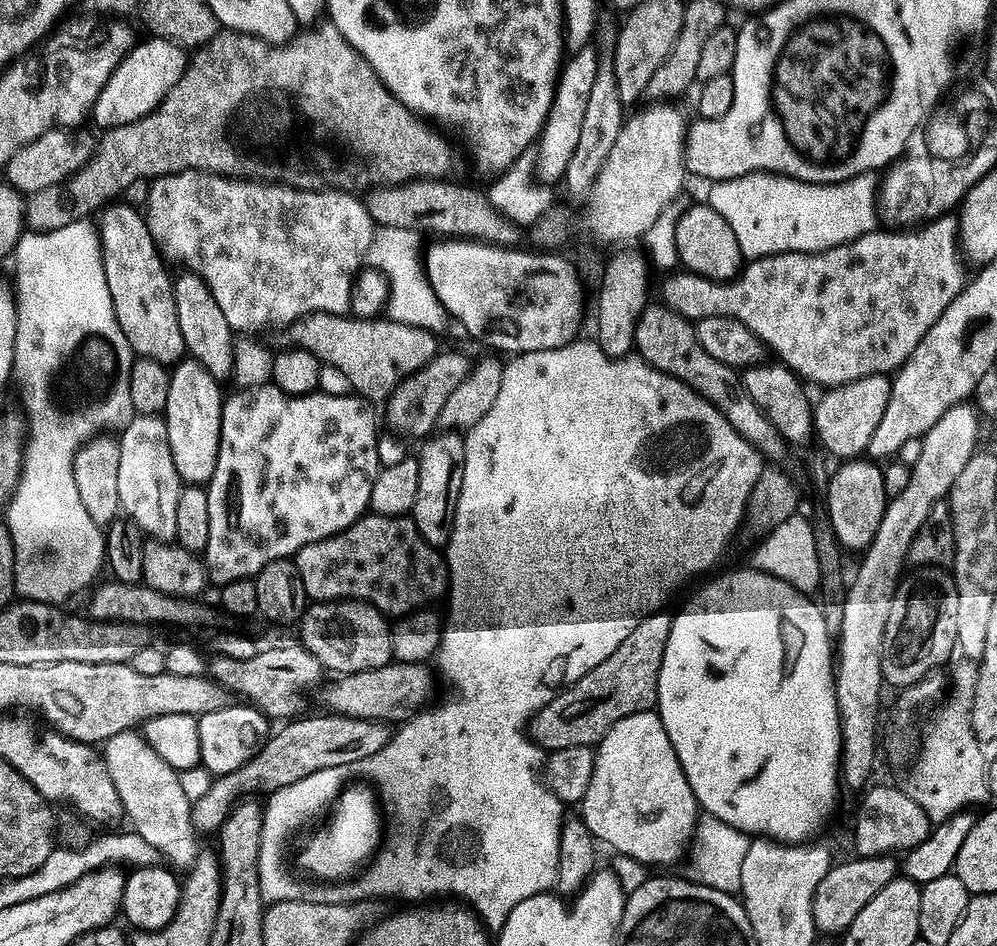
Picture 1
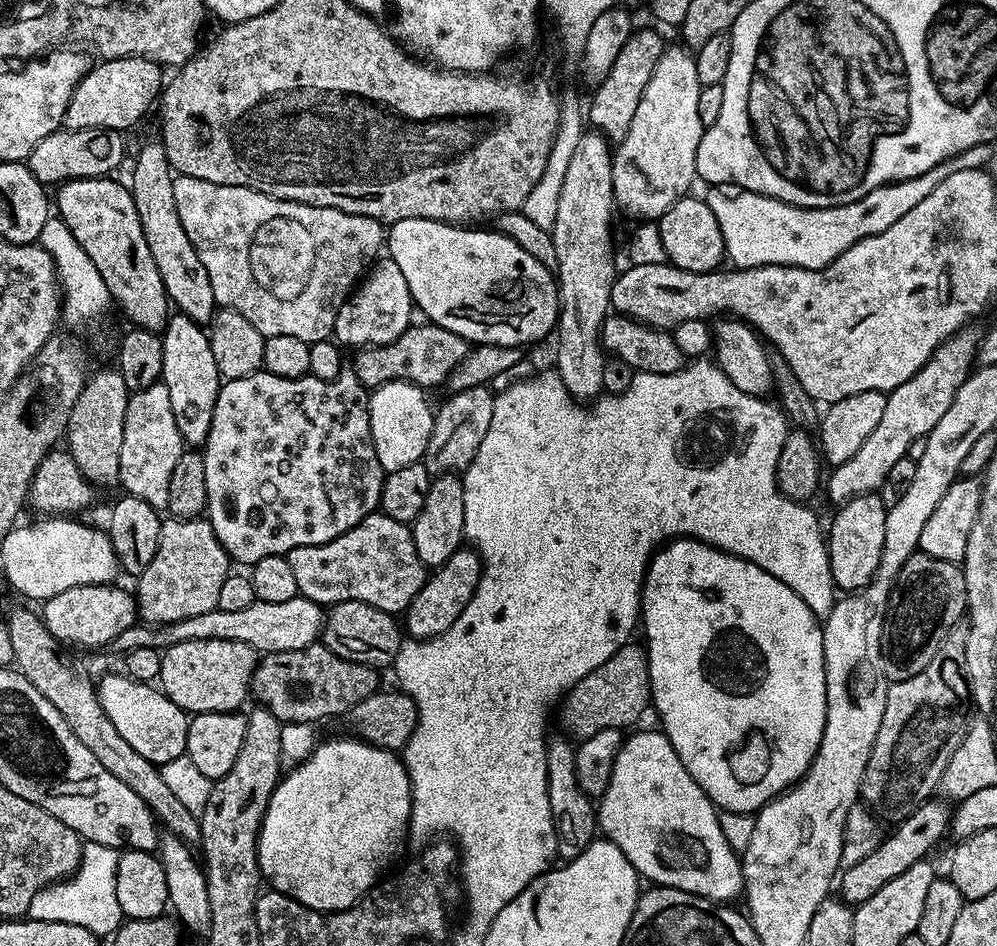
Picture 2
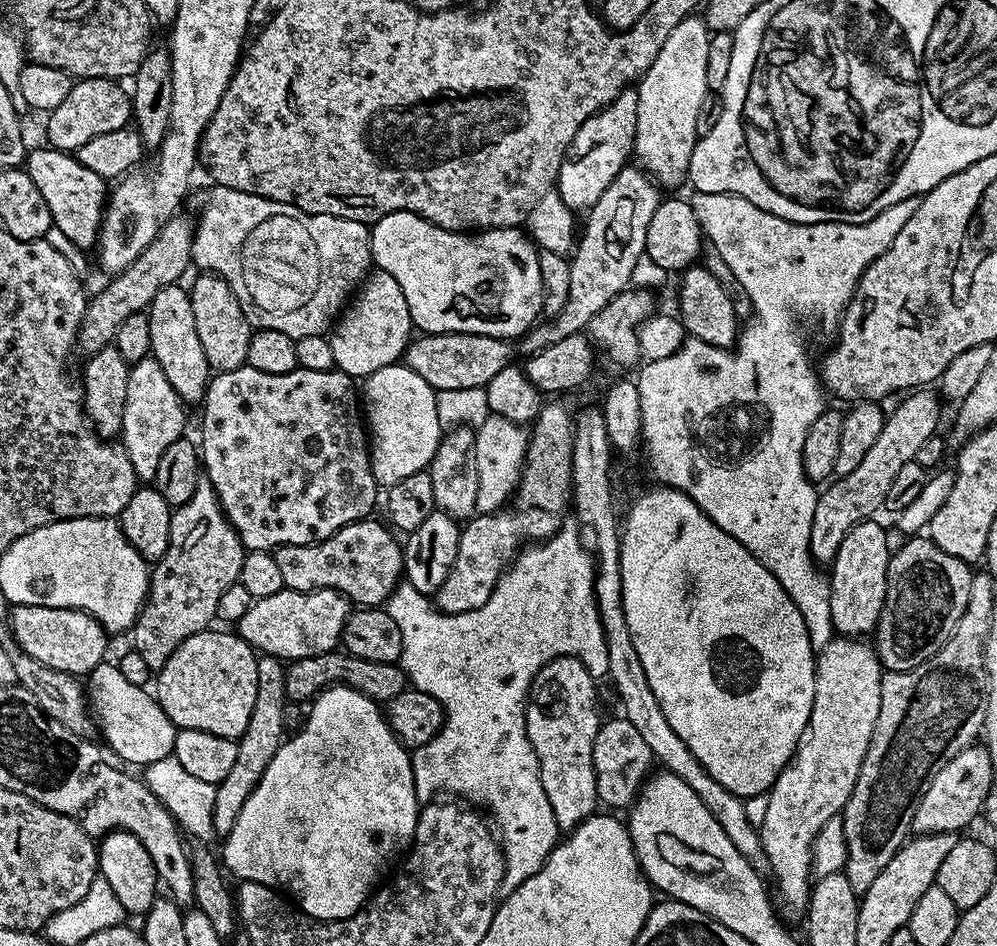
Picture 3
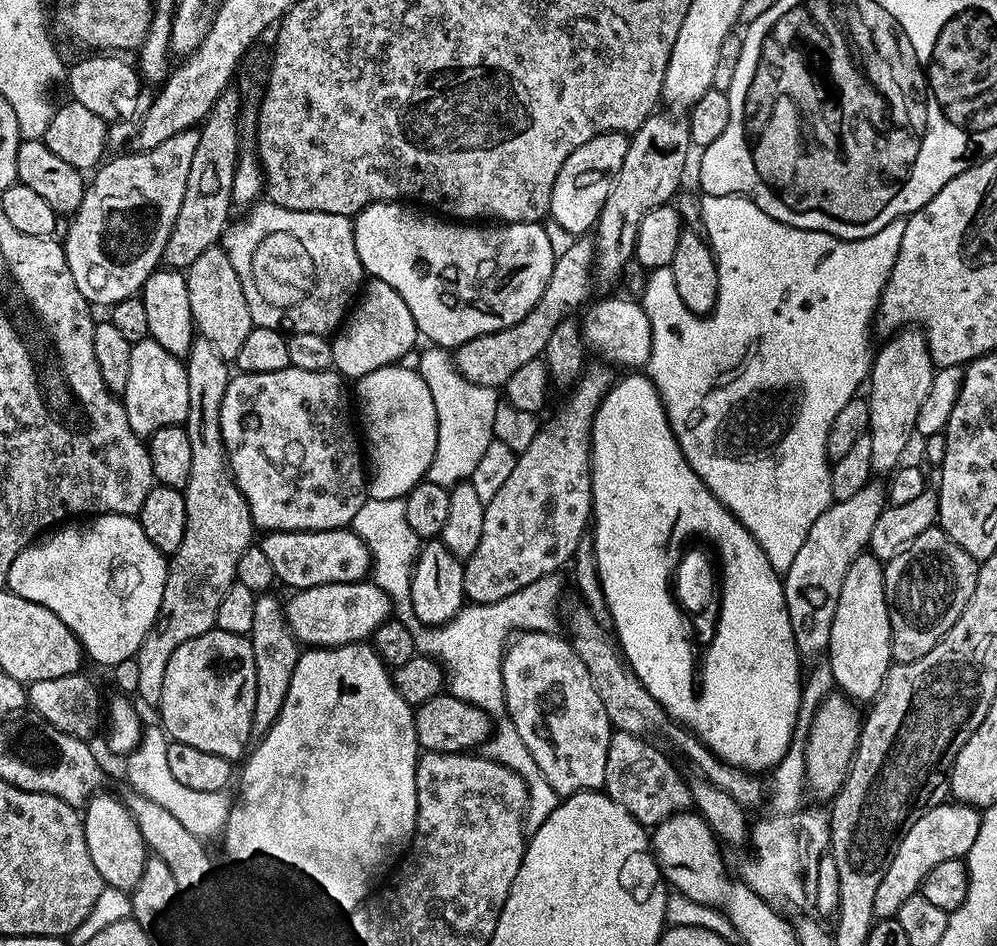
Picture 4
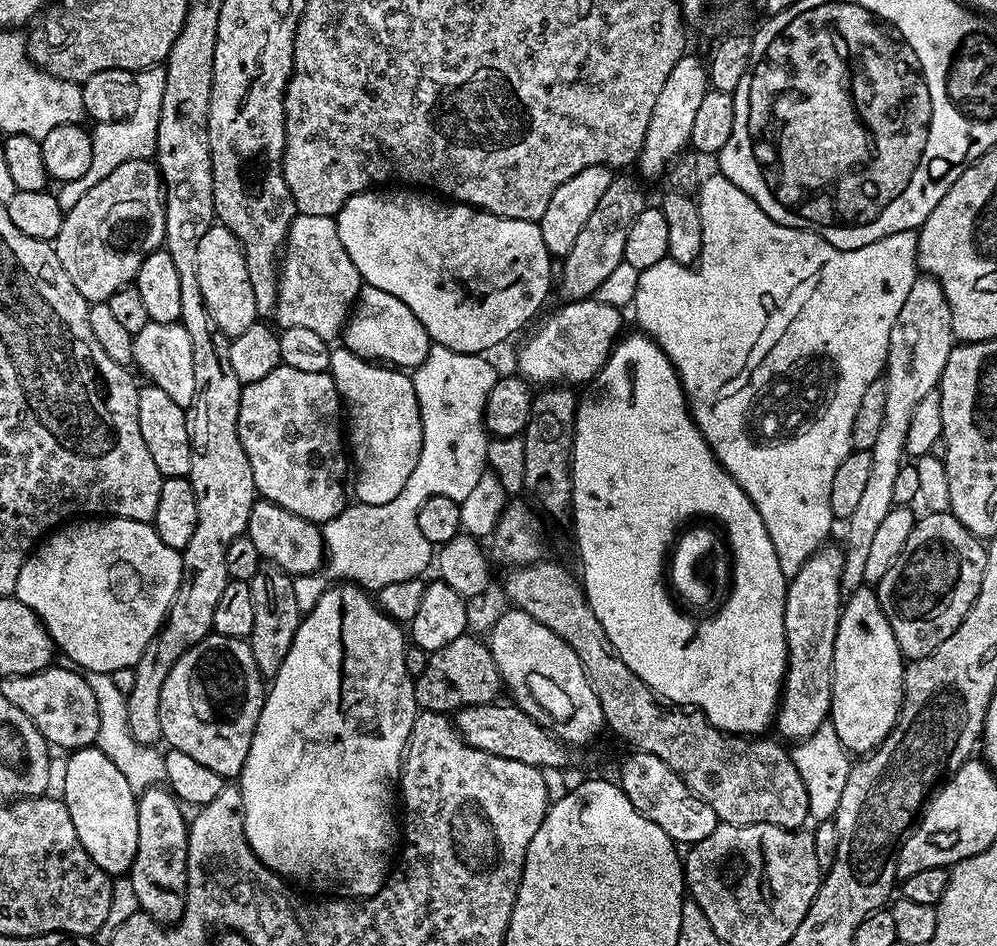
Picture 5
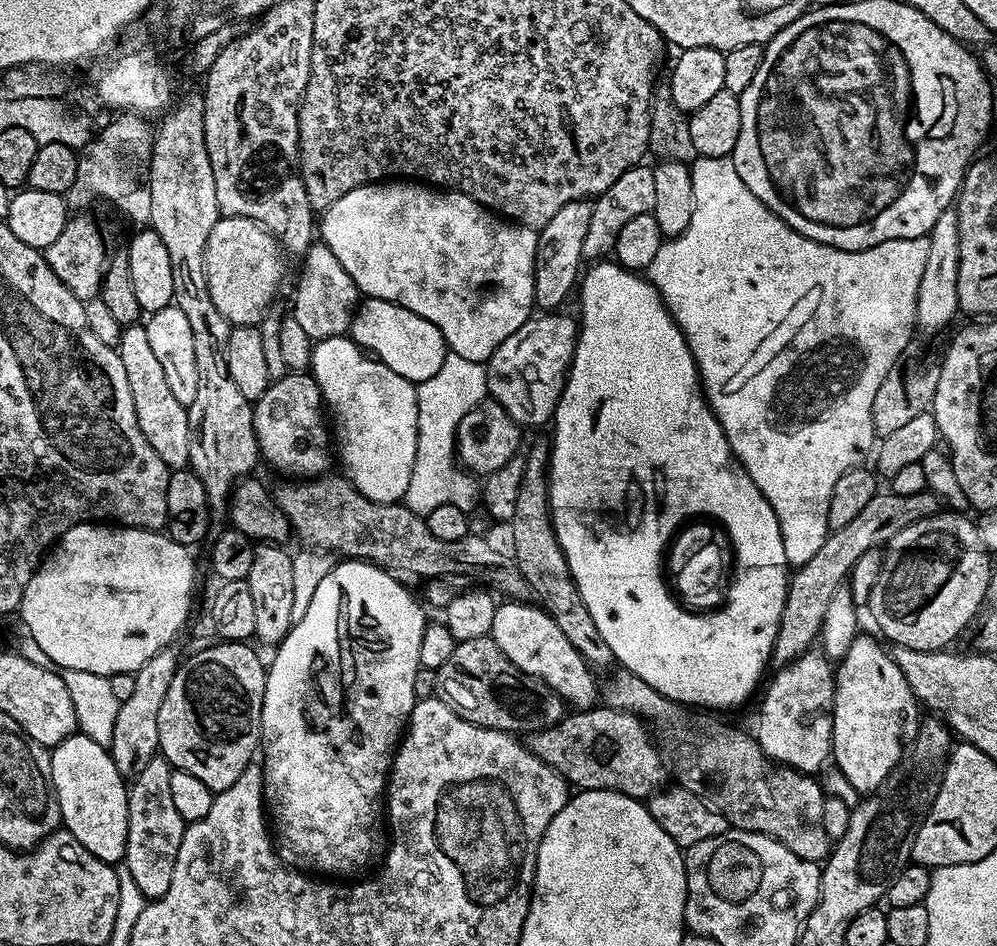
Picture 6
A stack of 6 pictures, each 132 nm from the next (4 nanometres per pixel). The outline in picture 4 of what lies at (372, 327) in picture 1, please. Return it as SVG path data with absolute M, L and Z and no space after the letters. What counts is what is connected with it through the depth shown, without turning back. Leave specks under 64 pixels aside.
M588 234L575 237L570 246L570 250L566 250L566 254L562 254L556 258L550 282L546 286L542 298L538 298L538 302L530 310L530 314L526 314L526 318L522 318L522 322L514 322L514 326L506 326L506 330L498 330L490 334L475 336L474 338L470 338L470 342L461 344L454 352L456 369L458 369L467 380L474 382L478 386L486 386L487 388L497 390L503 389L505 382L510 379L525 362L538 360L543 357L544 351L546 350L546 341L549 340L550 333L554 331L554 326L558 326L558 322L562 322L568 316L573 315L573 313L577 311L575 308L581 307L580 309L583 309L585 305L589 303L588 295L591 294L592 288L594 289L595 263L595 239Z

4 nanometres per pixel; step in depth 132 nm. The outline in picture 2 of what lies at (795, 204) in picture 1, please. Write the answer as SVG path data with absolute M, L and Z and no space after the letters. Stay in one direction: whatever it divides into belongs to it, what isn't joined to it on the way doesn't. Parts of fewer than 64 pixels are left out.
M959 159L943 160L938 166L926 170L926 174L870 190L870 194L858 202L829 208L799 208L778 198L743 190L737 191L737 196L727 196L724 190L712 190L709 191L712 193L707 193L706 199L710 210L714 210L714 218L718 218L718 226L722 226L727 259L732 260L735 267L781 264L799 268L825 268L862 237L877 236L886 230L886 226L894 226L902 214L914 210L922 198L934 191L934 186L942 186L942 182L960 167L962 164Z

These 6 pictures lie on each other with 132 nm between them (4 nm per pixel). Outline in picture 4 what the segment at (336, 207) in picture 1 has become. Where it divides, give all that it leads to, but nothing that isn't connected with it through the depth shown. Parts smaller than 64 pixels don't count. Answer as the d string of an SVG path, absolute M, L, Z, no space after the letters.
M257 202L245 212L248 213L241 220L233 219L224 229L222 247L238 274L238 282L242 282L242 294L246 294L253 325L278 328L285 334L301 332L328 336L335 333L344 323L354 297L366 280L354 242L353 221L342 214L299 212L271 202Z

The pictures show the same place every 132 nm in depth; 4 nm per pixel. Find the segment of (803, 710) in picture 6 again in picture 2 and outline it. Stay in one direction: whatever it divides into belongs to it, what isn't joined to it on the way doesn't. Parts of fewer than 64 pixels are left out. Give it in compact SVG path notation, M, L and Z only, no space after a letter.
M972 326L961 328L945 344L940 344L938 350L934 350L926 366L922 366L922 370L918 370L914 378L902 382L902 386L887 393L886 410L870 438L862 442L858 454L854 454L850 462L837 464L829 471L832 472L829 476L827 473L826 488L828 484L828 496L833 500L833 505L842 505L847 500L865 496L868 492L879 493L882 482L886 482L886 474L890 474L894 462L906 456L910 442L914 438L927 436L930 430L934 430L934 426L938 426L942 414L950 410L954 394L958 394L962 382L966 382L966 378L974 371L981 339L981 333L976 333Z

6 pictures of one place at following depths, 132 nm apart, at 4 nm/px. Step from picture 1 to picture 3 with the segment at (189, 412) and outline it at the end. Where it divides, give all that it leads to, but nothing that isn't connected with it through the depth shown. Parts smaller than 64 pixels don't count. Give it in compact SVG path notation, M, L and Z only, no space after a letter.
M180 284L166 286L166 290L158 290L154 302L146 311L150 318L151 359L156 360L158 366L162 366L166 378L170 378L170 384L174 386L174 390L185 405L192 406L192 404L199 405L203 401L204 395L208 393L210 369L206 362L206 354L202 350L202 341L198 338L198 329L194 326L194 306L190 306L188 294L189 289Z

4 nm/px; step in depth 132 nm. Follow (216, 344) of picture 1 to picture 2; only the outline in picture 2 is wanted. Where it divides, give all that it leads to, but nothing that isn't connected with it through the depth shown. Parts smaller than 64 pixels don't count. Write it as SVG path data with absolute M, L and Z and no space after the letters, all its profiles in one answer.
M152 138L141 146L132 164L130 187L134 206L138 206L142 234L146 234L146 246L150 246L150 254L154 254L154 266L158 266L158 274L162 274L164 293L179 315L189 316L195 324L207 325L218 311L214 286L210 286L210 274L206 274L202 258L198 258L190 238L186 238L186 230L182 230L178 202L174 202L174 173L160 139Z

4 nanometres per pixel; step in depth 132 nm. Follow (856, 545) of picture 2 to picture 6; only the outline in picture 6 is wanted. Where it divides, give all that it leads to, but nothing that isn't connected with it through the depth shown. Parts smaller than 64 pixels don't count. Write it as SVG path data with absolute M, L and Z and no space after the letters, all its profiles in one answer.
M857 634L846 654L838 662L834 675L836 678L836 693L832 703L834 730L832 731L832 755L835 767L854 786L857 794L871 794L893 772L904 757L906 742L911 741L920 731L922 717L921 709L915 694L910 690L902 670L892 660L889 649L875 635Z

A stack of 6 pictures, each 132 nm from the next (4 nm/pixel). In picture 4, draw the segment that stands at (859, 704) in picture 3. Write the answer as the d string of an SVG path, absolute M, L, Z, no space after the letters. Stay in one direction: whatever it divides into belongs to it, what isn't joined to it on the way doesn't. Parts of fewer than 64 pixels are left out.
M829 694L818 706L804 742L806 762L806 788L820 800L831 801L840 792L844 779L852 765L856 747L860 741L862 712L857 705L843 694Z

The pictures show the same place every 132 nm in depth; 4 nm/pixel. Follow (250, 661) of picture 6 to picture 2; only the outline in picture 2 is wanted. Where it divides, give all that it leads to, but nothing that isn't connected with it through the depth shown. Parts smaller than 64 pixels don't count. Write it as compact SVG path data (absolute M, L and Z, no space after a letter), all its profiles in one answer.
M195 640L182 642L178 648L184 652L184 664L172 669L168 654L161 655L158 684L165 693L171 694L172 701L181 710L189 714L235 712L241 707L240 700L249 699L252 675L258 659L256 649L246 642L233 640Z

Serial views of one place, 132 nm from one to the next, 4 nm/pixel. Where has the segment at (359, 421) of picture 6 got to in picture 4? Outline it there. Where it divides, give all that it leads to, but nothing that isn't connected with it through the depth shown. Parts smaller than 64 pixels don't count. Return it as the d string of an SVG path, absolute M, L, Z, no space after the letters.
M404 366L379 368L355 381L354 400L359 415L364 415L362 436L370 465L366 476L370 500L400 500L407 496L415 484L427 477L438 446L438 414L434 414L430 386L422 382L415 367L400 367Z

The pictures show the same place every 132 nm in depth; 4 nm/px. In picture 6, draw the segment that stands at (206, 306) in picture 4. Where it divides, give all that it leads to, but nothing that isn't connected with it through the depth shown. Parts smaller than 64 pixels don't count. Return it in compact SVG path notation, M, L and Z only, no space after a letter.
M221 216L210 230L210 238L206 238L204 255L210 299L218 306L218 314L233 326L259 325L284 284L284 259L279 242L257 220Z

